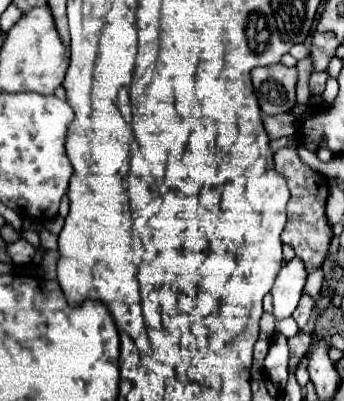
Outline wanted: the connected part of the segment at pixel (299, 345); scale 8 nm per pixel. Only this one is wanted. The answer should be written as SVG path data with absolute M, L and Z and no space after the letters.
M298 332L294 338L288 340L288 346L290 346L290 366L288 366L288 368L290 368L292 372L296 370L300 358L302 358L304 352L308 350L310 342L312 342L312 336L306 334L306 332Z

